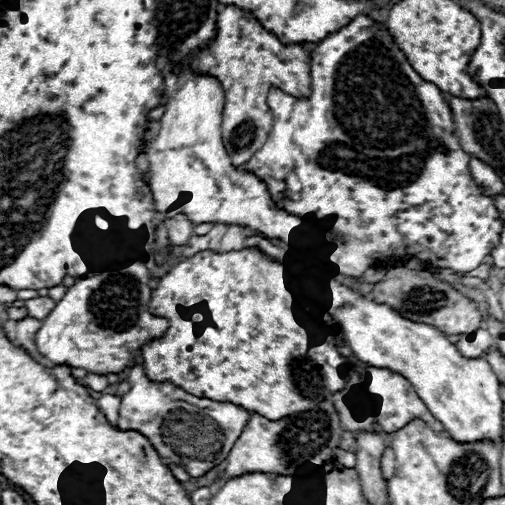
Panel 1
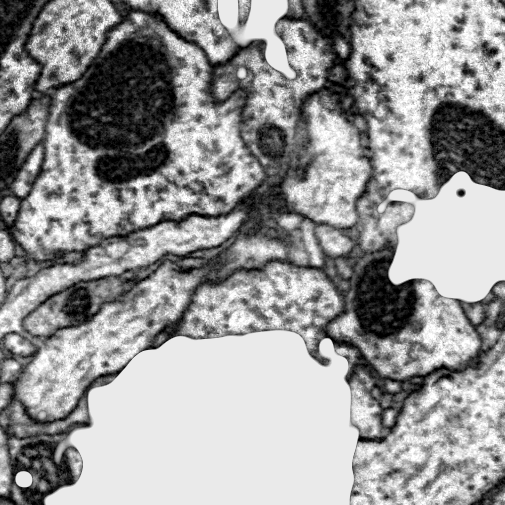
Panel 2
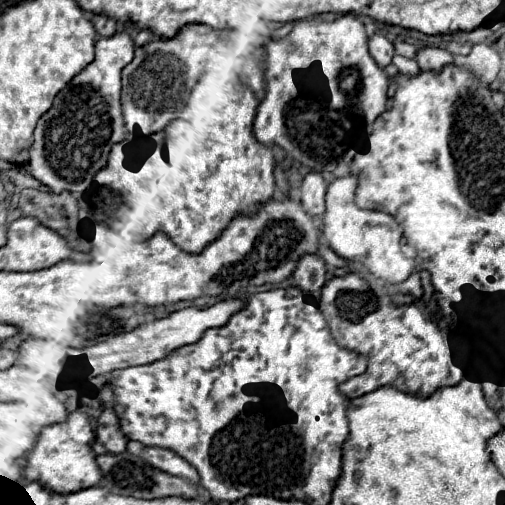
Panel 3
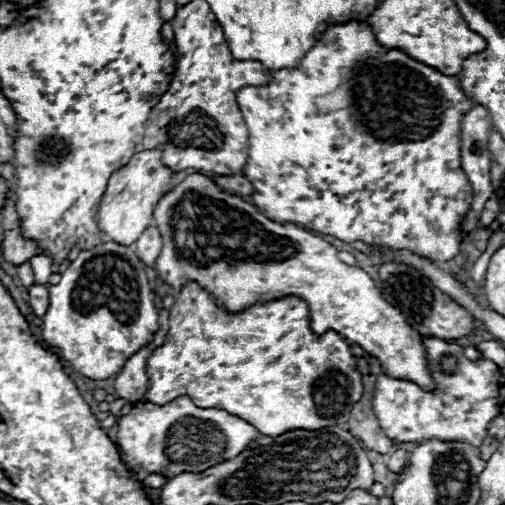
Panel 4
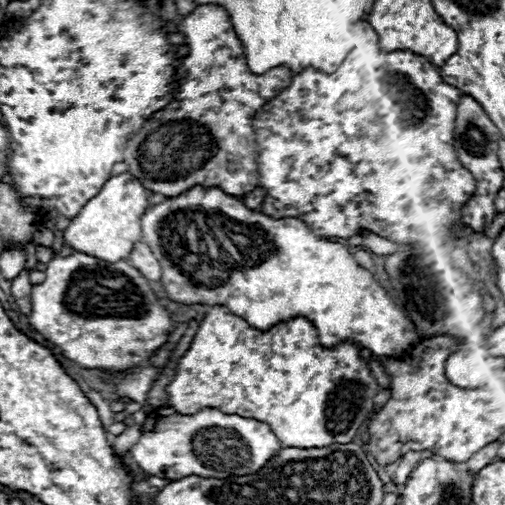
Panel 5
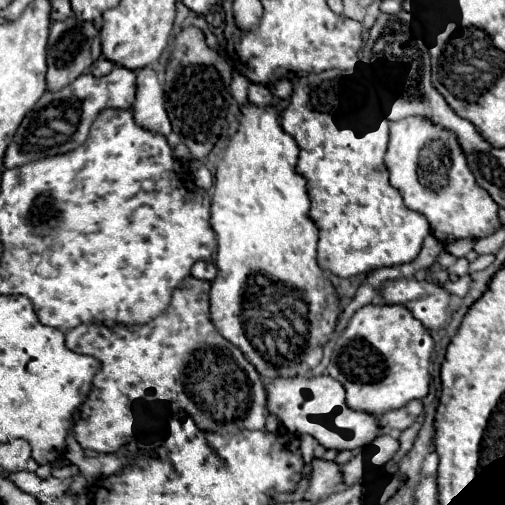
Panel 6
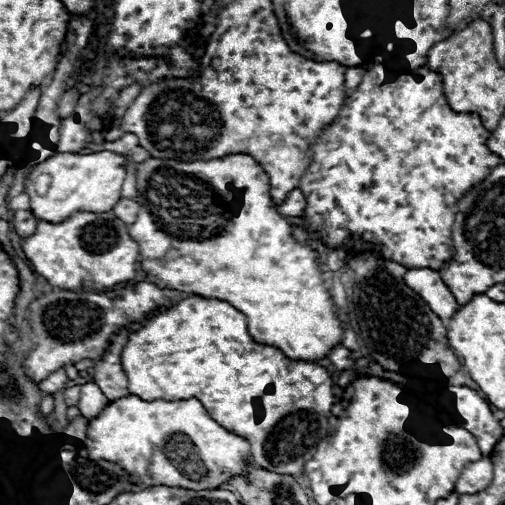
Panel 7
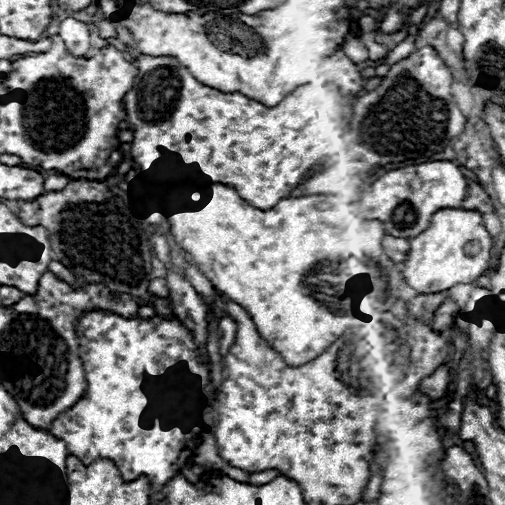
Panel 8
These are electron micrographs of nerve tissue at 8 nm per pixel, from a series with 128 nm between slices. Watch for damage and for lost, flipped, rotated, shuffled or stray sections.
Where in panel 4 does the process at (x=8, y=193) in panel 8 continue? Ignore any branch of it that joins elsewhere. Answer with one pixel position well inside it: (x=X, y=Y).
(x=493, y=351)

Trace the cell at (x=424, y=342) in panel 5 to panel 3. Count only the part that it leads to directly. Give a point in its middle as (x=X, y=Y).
(x=27, y=246)

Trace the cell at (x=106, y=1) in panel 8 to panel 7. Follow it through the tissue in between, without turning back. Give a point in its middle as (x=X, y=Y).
(x=201, y=349)

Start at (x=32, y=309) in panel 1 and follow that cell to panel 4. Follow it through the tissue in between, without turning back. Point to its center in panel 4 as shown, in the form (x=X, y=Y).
(x=39, y=294)

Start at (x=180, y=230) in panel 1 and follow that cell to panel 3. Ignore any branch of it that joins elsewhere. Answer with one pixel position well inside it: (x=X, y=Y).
(x=311, y=192)

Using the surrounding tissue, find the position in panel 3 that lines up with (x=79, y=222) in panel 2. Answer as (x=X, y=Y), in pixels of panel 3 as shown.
(x=157, y=386)

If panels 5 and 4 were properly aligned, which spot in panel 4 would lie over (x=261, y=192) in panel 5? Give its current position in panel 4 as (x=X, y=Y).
(x=258, y=181)

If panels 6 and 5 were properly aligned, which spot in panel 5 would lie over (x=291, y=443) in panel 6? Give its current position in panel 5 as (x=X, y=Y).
(x=74, y=191)

